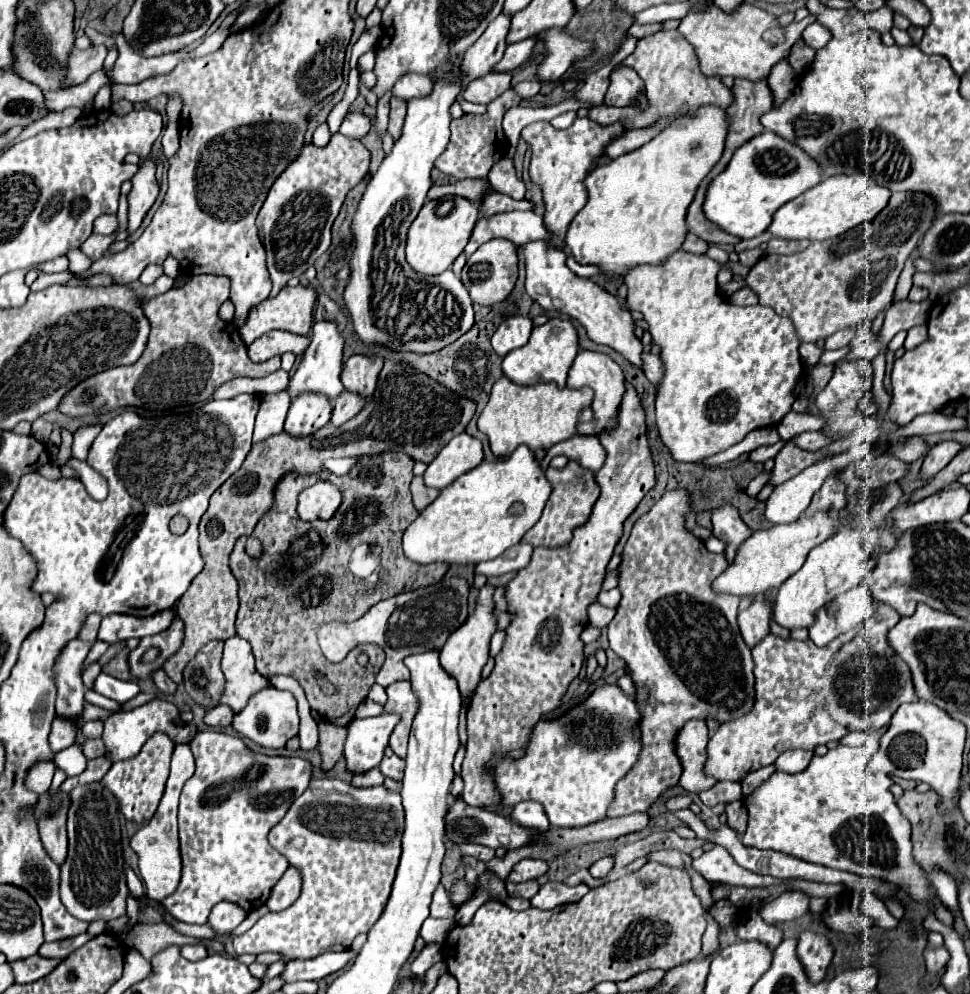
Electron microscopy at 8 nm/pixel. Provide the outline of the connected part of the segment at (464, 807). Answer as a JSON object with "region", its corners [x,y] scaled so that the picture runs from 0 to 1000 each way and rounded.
{"region":[[[476,801],[468,803],[462,819],[460,819],[460,841],[466,849],[478,849],[478,847],[489,847],[489,849],[499,849],[503,853],[513,853],[520,851],[522,855],[526,853],[536,853],[548,843],[555,841],[555,837],[542,837],[534,829],[530,829],[526,823],[520,823],[511,817],[505,817],[501,813],[491,813],[485,811],[476,805]]]}

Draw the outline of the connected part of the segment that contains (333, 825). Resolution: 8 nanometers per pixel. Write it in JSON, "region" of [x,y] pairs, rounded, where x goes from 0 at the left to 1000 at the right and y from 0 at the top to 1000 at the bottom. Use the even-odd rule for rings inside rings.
{"region":[[[326,783],[318,795],[303,805],[295,821],[278,835],[278,849],[297,863],[299,869],[311,875],[311,899],[291,920],[270,922],[256,938],[239,942],[243,960],[268,960],[287,958],[291,968],[318,966],[332,958],[359,956],[363,946],[379,938],[396,918],[404,887],[408,881],[410,865],[414,859],[416,839],[416,811],[410,797],[402,797],[396,791],[365,793],[346,783]]]}

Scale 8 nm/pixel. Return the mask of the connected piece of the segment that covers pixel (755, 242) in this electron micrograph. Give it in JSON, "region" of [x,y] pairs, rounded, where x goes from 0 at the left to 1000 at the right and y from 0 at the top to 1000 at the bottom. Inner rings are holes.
{"region":[[[786,235],[786,237],[779,237],[779,239],[775,239],[775,241],[765,241],[765,243],[761,243],[761,245],[757,247],[757,252],[759,252],[759,254],[765,254],[765,252],[779,249],[779,247],[784,247],[788,241],[792,241],[792,239],[794,239],[794,235]]]}

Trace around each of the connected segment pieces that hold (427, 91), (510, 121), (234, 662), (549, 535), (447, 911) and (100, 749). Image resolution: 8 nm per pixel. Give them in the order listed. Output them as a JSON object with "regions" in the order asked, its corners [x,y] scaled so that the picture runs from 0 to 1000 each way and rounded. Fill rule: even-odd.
{"regions":[[[[421,74],[421,78],[412,78],[408,87],[404,89],[404,97],[414,99],[414,101],[425,101],[425,99],[437,99],[445,95],[445,85],[441,78],[433,78],[431,74]]],[[[584,100],[571,107],[557,107],[557,109],[540,109],[540,107],[532,107],[528,109],[526,113],[520,115],[520,135],[524,141],[523,158],[528,160],[531,156],[534,142],[536,141],[536,133],[540,127],[548,125],[548,123],[565,122],[569,119],[585,113],[596,112],[596,109],[608,109],[608,105],[602,105],[602,103]]],[[[245,640],[231,644],[229,676],[233,680],[233,696],[227,706],[235,708],[241,716],[247,716],[264,696],[280,690],[274,680],[264,676],[260,654]]],[[[586,465],[584,471],[579,473],[571,473],[565,471],[563,473],[563,481],[569,489],[569,497],[561,509],[561,515],[557,519],[557,523],[538,539],[538,545],[544,545],[548,549],[563,549],[563,551],[579,551],[586,549],[586,545],[590,543],[590,535],[592,531],[600,529],[602,525],[606,525],[610,509],[616,503],[619,491],[614,489],[612,477],[608,473],[598,471],[594,465]]],[[[452,889],[452,893],[445,899],[445,909],[443,909],[443,922],[445,924],[468,924],[472,913],[466,909],[460,893]]],[[[80,736],[78,746],[85,748],[89,763],[99,763],[99,761],[107,761],[107,746],[105,744],[87,744],[85,738]]]]}

